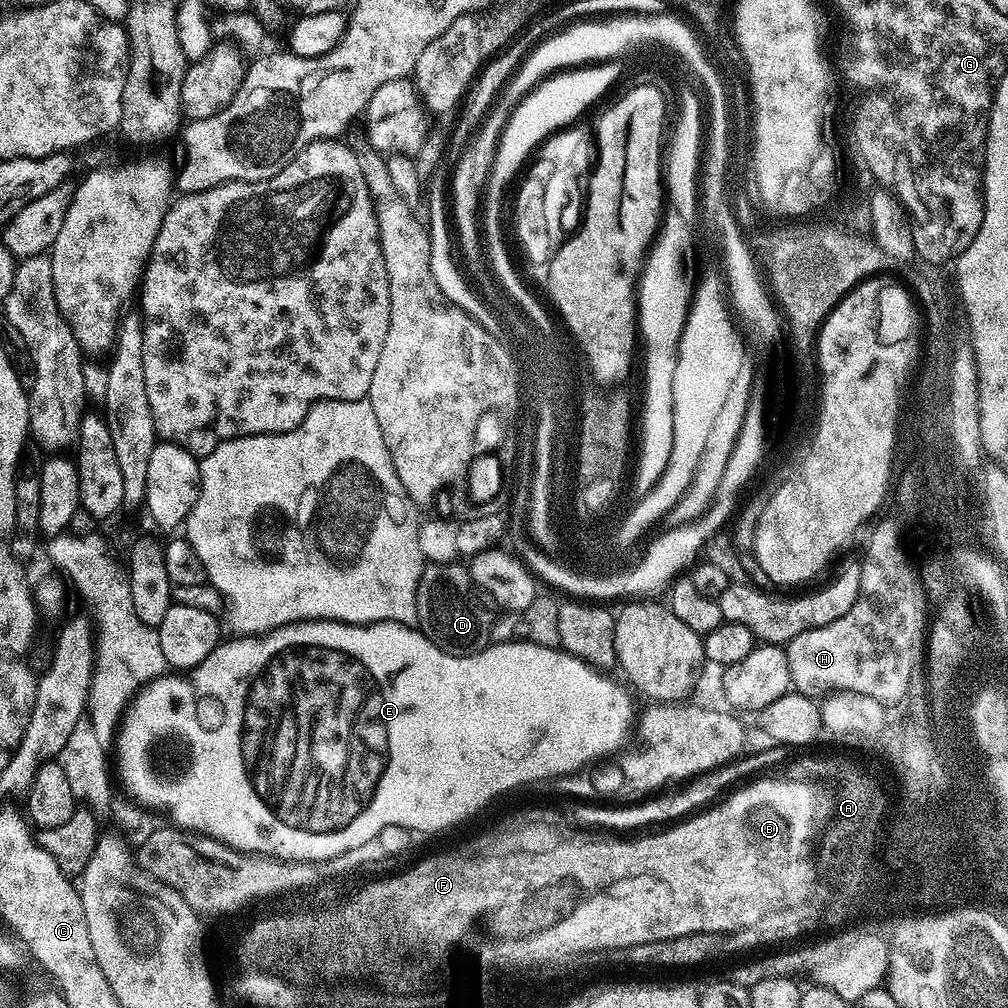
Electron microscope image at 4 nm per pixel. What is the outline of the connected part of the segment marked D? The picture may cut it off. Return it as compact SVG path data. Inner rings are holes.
M429 563L425 567L416 591L416 624L438 650L451 656L478 655L493 643L492 624L496 618L491 598L473 582L465 565Z

